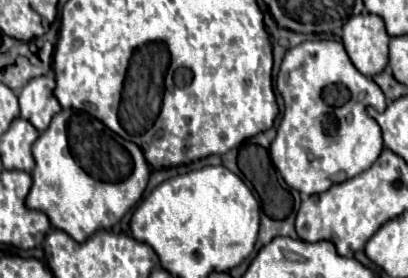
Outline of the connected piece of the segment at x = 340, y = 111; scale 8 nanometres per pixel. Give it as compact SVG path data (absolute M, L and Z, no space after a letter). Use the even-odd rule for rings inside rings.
M304 41L288 49L276 77L276 87L284 97L284 115L276 131L276 139L270 145L270 159L290 187L306 195L316 195L330 189L336 183L336 177L356 177L378 159L384 147L382 129L370 117L368 109L386 109L386 97L370 77L362 75L352 65L342 43Z

